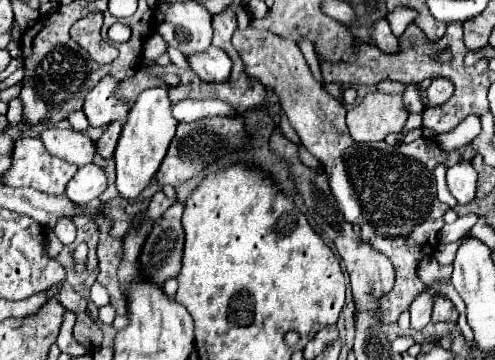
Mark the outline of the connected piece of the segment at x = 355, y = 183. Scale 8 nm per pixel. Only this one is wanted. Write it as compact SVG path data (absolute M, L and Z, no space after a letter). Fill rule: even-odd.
M249 27L235 31L233 45L243 59L245 73L267 83L277 91L277 95L281 95L283 113L299 133L307 151L319 159L345 219L359 225L363 239L391 259L397 271L397 281L393 291L380 299L377 318L383 324L397 323L403 311L409 309L411 301L425 289L417 277L417 263L429 251L431 231L435 243L437 231L443 227L443 213L449 209L437 199L433 169L439 163L445 167L457 165L463 159L461 153L445 153L433 139L424 137L411 145L401 143L399 147L391 147L385 141L355 143L345 123L345 107L329 97L321 89L321 83L313 79L295 41L283 39L271 31Z

